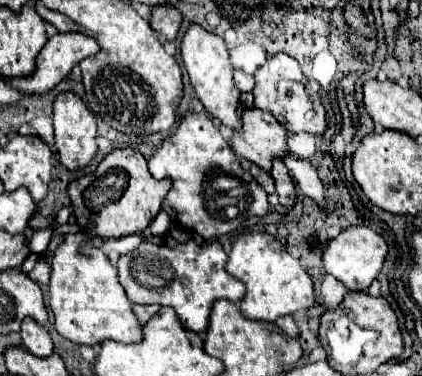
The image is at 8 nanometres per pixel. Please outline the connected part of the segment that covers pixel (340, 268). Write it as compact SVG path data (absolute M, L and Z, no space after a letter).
M354 225L342 231L336 239L332 239L324 251L324 269L334 275L338 281L346 285L348 291L368 291L372 281L378 277L388 255L388 243L382 235L372 231L370 227Z

